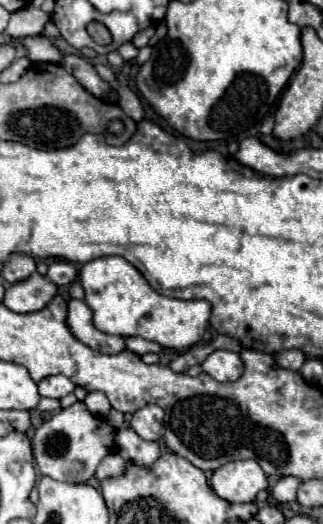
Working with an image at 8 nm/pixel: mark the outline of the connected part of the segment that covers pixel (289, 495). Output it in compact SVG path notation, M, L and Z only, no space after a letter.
M281 477L275 487L271 489L271 497L277 503L291 503L295 501L295 491L301 485L301 481L297 477Z

